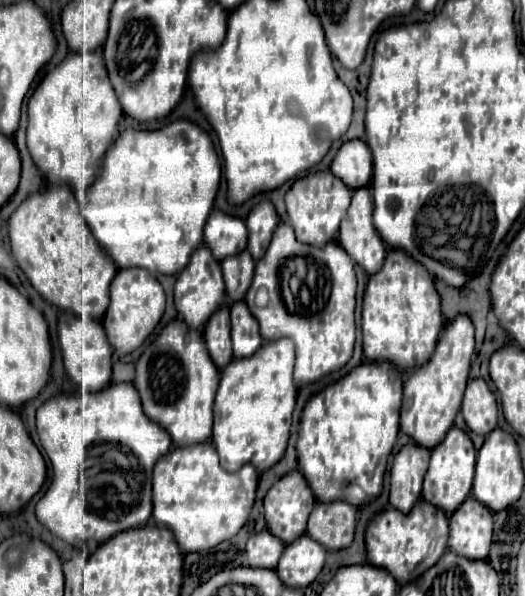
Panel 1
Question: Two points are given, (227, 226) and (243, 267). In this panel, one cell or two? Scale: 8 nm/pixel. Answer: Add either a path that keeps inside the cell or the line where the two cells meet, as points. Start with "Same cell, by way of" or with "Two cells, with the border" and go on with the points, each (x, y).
Two cells, with the border (220, 262), (223, 259), (230, 257), (231, 255), (238, 255), (239, 253), (241, 253), (241, 251), (246, 250)

